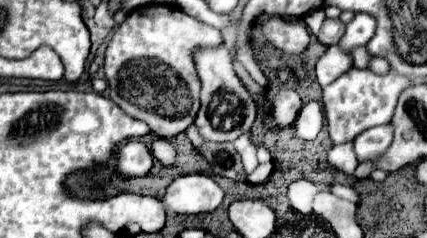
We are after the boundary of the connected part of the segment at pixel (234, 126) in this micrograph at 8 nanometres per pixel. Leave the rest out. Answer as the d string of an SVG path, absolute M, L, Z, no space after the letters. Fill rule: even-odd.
M226 46L214 50L200 48L194 52L194 60L198 76L202 80L202 106L194 124L198 126L200 136L208 142L234 142L238 136L252 128L256 118L256 104L232 68L232 54Z

